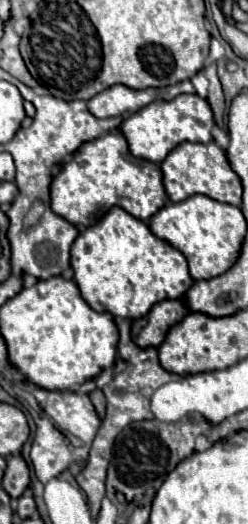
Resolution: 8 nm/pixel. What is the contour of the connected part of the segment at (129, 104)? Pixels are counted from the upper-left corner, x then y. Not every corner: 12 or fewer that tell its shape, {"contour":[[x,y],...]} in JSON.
{"contour":[[191,81],[135,91],[125,85],[97,93],[87,111],[99,119],[123,117],[181,93]]}

